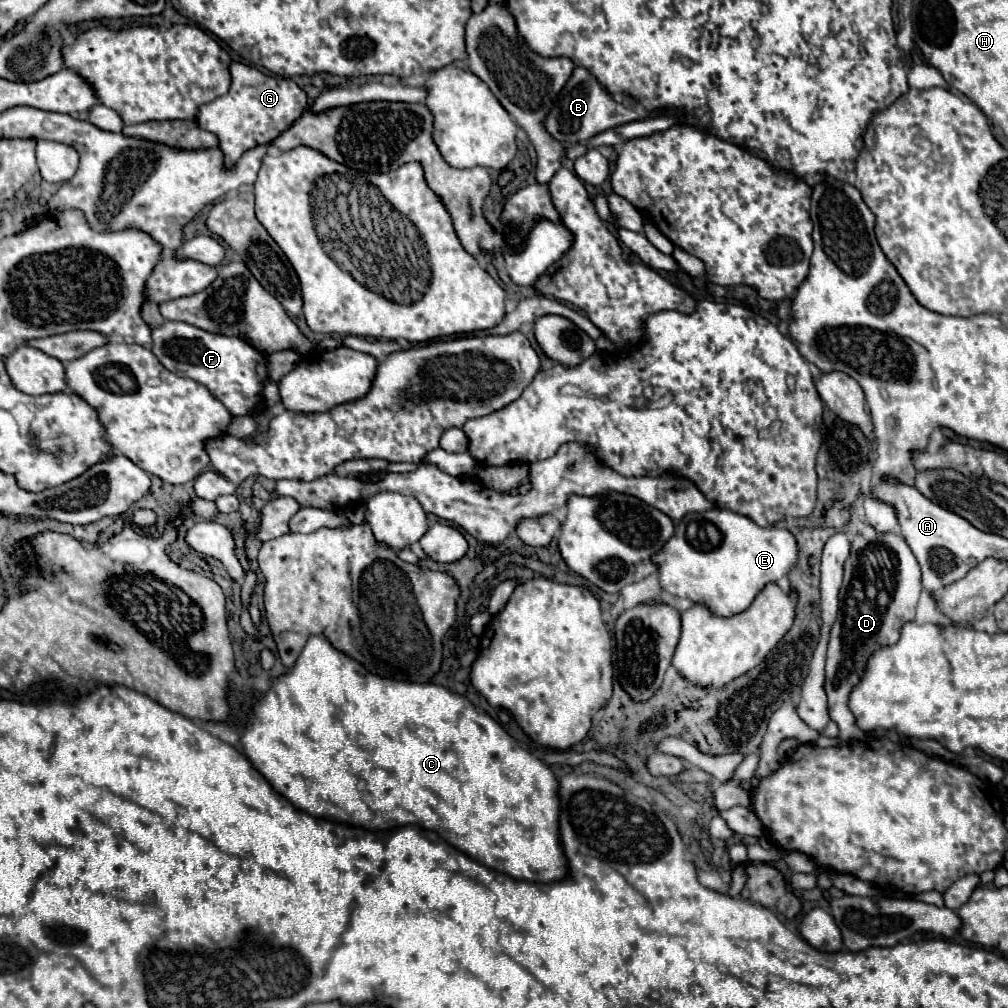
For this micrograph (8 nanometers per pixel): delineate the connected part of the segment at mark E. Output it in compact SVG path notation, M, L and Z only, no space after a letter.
M710 508L706 512L686 514L676 524L676 532L668 540L668 544L664 544L664 548L656 552L656 556L652 556L652 562L658 568L662 590L680 598L690 598L692 602L702 602L718 616L732 616L746 610L768 582L778 582L794 566L796 558L796 538L788 530L762 528L754 520L748 520L748 516L740 516L738 512Z

